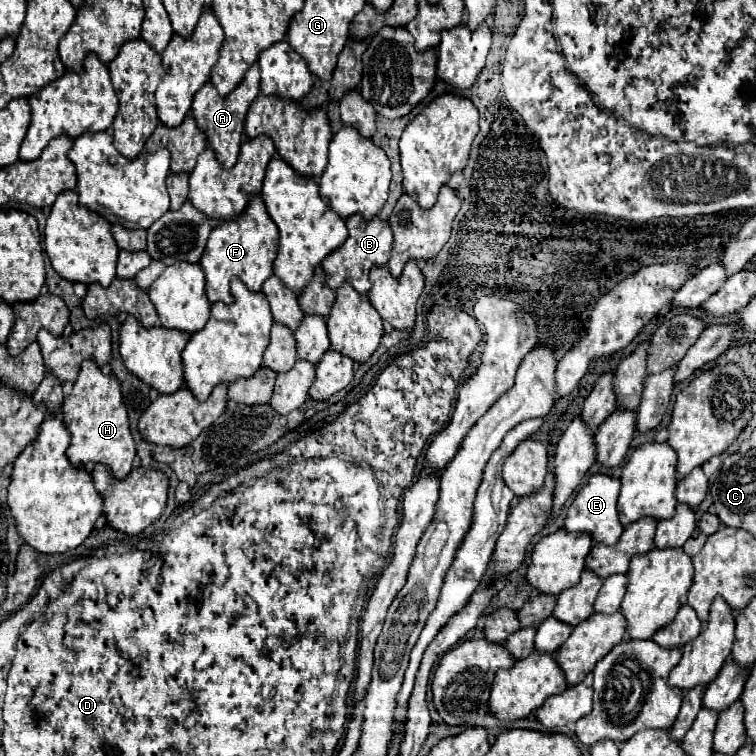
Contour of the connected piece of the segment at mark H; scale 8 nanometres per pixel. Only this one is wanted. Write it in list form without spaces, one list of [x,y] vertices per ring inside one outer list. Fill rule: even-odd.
[[[83,361],[73,391],[63,401],[63,423],[71,433],[67,455],[73,465],[85,465],[91,469],[95,463],[103,463],[113,471],[115,477],[129,475],[137,449],[129,429],[129,415],[123,401],[121,381],[113,373],[105,375],[103,369],[95,365],[95,361]]]

